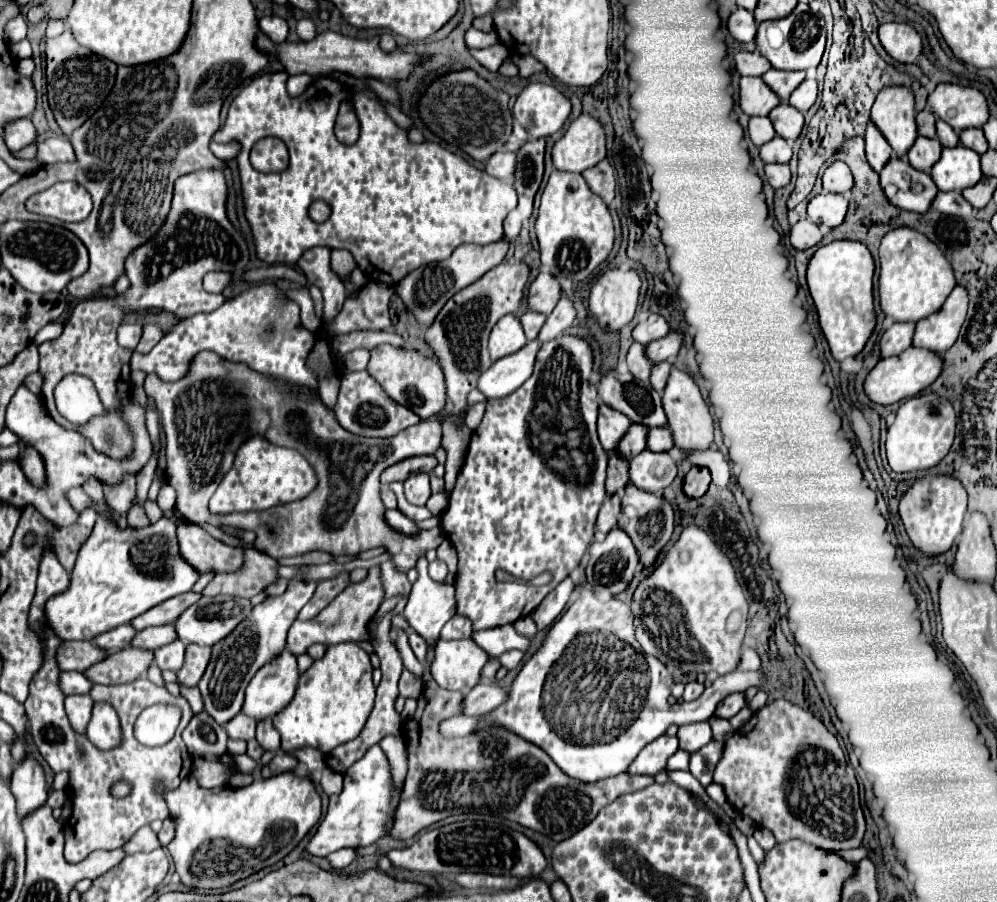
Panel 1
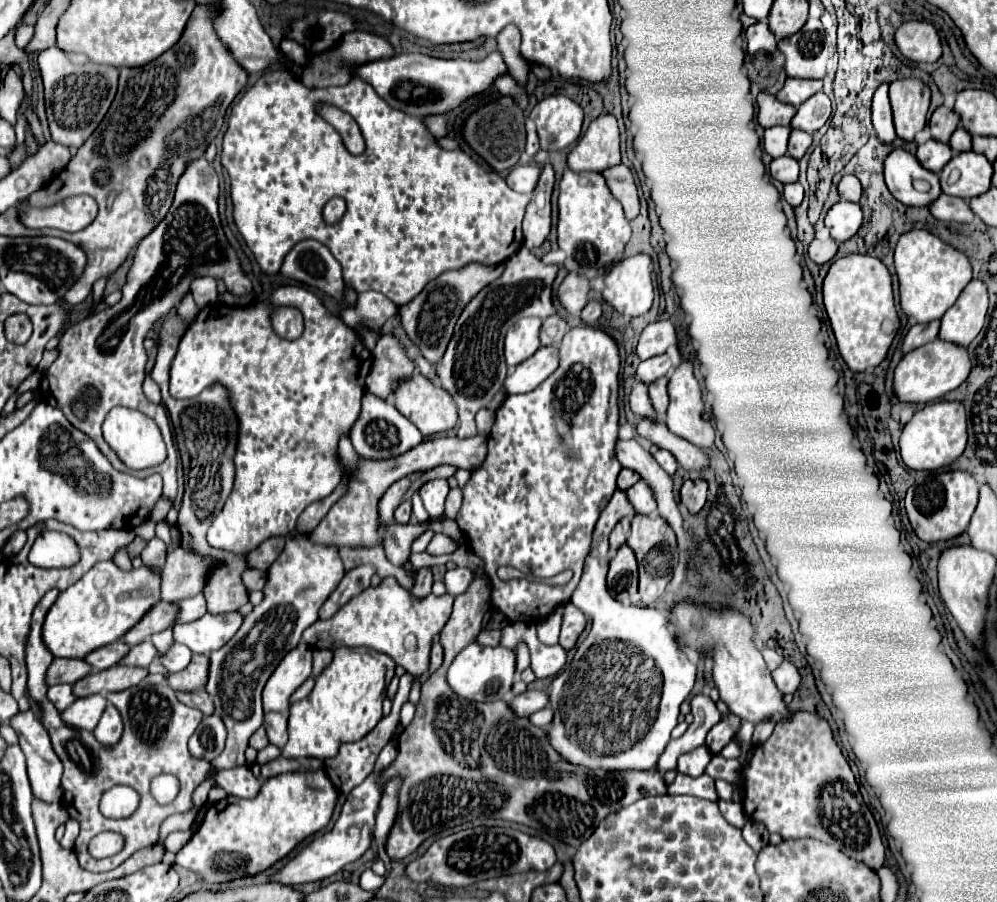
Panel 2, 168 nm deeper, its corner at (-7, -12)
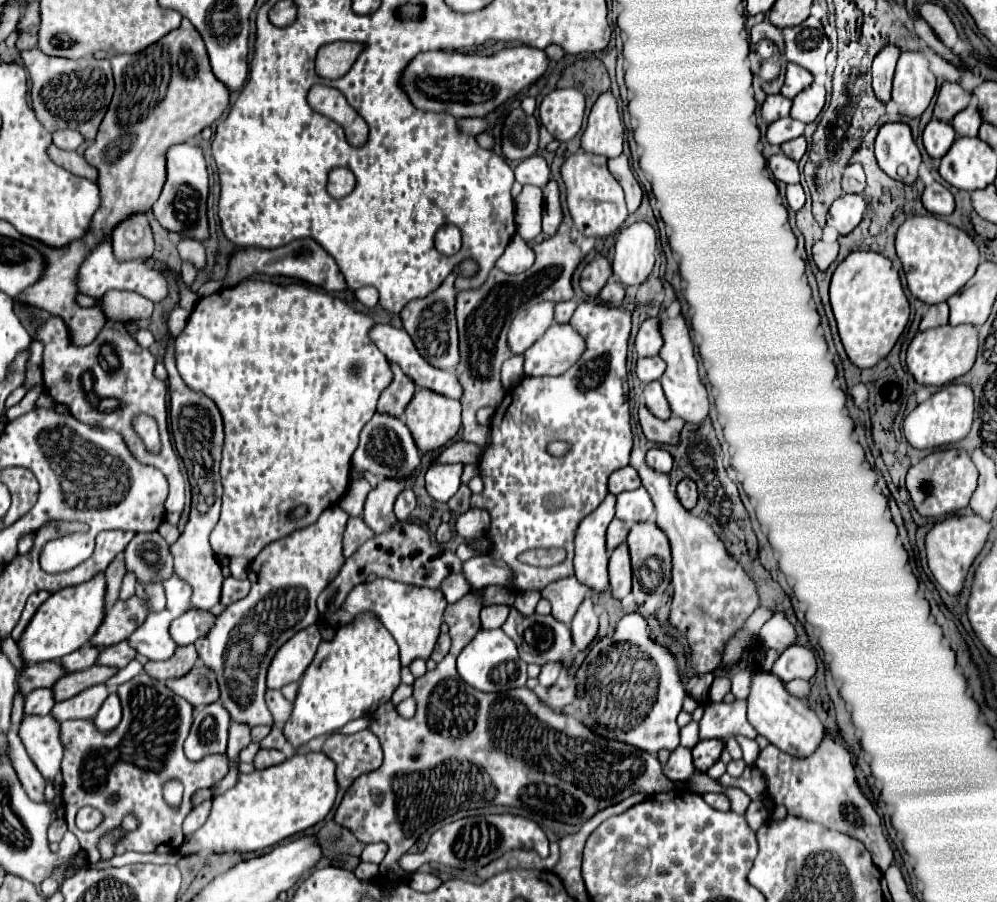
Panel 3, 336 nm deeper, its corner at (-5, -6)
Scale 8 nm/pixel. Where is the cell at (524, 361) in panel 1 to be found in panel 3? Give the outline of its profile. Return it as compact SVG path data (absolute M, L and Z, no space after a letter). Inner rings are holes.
M551 324L543 338L523 352L525 376L563 374L583 354L585 342L569 324Z

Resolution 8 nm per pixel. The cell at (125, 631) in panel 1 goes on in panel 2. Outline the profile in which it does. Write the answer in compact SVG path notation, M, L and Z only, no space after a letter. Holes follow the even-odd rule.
M121 640L119 642L111 642L103 648L97 648L95 652L87 654L85 662L93 668L93 670L107 670L115 664L119 664L119 660L129 652L129 646L123 644Z

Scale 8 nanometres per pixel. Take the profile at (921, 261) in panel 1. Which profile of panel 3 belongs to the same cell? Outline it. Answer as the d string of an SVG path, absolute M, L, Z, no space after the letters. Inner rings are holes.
M911 216L897 230L895 240L897 256L903 264L909 292L923 304L941 304L963 288L979 266L977 244L959 228L933 218L933 216Z

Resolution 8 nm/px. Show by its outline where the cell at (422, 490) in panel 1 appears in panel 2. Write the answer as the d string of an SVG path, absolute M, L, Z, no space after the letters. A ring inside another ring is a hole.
M431 480L431 482L423 484L419 494L423 498L423 504L425 504L429 516L433 520L441 518L443 510L445 510L445 498L449 494L449 482L447 480Z

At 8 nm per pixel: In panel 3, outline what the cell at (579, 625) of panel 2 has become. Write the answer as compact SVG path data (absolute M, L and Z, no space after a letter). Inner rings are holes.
M587 596L579 610L575 612L569 628L571 628L571 638L573 638L573 646L577 650L585 650L591 640L597 636L597 614L593 612L593 602L591 602L591 596Z

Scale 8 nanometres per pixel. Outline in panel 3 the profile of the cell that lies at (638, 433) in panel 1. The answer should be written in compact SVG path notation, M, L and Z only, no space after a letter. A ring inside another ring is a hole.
M625 466L609 476L609 492L611 494L621 494L625 490L635 490L639 486L641 486L641 478L631 466Z

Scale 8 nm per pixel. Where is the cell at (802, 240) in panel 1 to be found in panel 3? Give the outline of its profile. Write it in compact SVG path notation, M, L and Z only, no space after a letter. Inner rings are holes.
M819 240L813 244L813 260L817 264L819 270L827 270L829 264L837 258L837 252L839 252L839 242L837 240L831 240L831 242L825 242L825 240Z

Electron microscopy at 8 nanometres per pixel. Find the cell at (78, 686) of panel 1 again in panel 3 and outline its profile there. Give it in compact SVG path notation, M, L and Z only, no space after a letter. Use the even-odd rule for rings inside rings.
M33 690L29 696L25 696L25 712L27 714L49 714L49 710L53 708L55 704L55 696L53 696L53 690Z

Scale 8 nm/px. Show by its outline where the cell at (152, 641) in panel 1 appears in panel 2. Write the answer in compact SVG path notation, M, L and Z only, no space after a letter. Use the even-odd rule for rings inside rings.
M147 640L147 642L141 642L141 644L133 646L133 648L127 652L127 656L125 656L119 664L147 668L153 660L155 660L155 646Z

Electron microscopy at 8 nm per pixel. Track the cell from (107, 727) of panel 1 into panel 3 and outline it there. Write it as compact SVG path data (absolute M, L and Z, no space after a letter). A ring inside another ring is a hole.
M109 694L109 698L101 706L101 710L99 710L99 714L95 716L93 722L95 722L99 732L111 732L119 726L119 722L121 722L121 704L119 704L117 694Z

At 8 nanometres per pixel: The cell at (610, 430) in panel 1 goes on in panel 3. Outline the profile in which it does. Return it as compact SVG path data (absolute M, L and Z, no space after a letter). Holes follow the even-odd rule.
M641 464L637 468L637 474L643 482L643 488L649 492L655 504L657 526L667 534L671 542L673 552L671 582L675 586L675 596L669 622L671 626L685 632L691 644L695 670L699 674L713 672L721 660L725 642L741 628L741 624L759 604L753 580L727 554L725 544L713 534L711 526L683 508L675 490L671 488L669 474L657 474L647 464Z

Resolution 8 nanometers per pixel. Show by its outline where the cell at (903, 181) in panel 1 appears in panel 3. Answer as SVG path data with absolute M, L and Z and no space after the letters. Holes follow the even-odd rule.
M901 122L883 124L875 140L875 156L877 156L879 168L893 180L899 180L905 184L917 182L917 170L921 166L921 152L913 142L913 136L907 124L901 124ZM901 164L909 168L907 178L901 178L897 174L897 168Z

